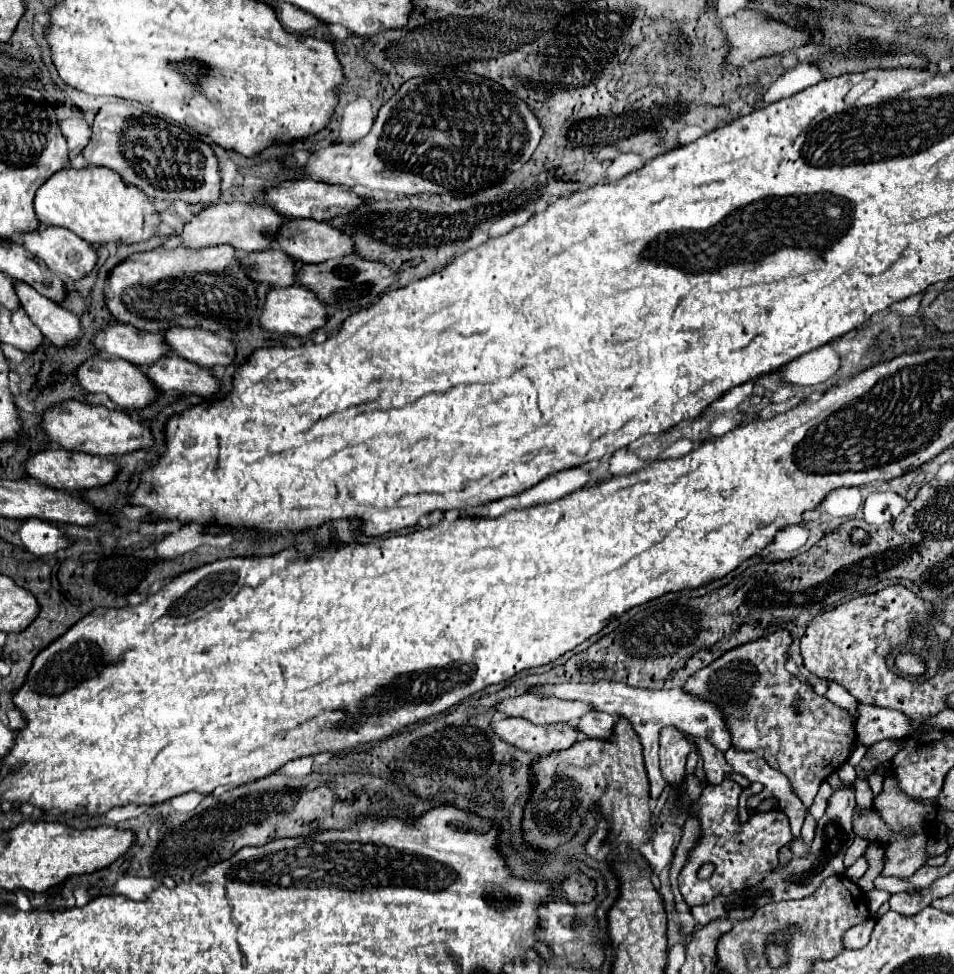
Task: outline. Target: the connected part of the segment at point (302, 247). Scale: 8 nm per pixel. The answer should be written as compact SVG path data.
M295 219L283 227L283 251L301 263L323 263L355 253L349 233L323 221Z

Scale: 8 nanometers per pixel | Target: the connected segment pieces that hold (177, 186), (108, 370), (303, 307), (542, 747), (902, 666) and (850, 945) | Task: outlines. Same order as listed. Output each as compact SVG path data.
M99 111L93 123L91 143L83 149L83 157L87 159L87 165L109 167L121 175L127 185L139 187L157 201L181 199L207 207L215 205L221 195L219 165L213 149L193 133L151 115L123 119Z
M95 357L95 359L89 359L85 361L79 369L77 369L77 381L79 385L89 391L89 393L107 393L109 399L121 407L121 409L131 409L131 411L137 411L137 409L145 409L151 401L155 401L155 395L157 395L157 389L155 385L151 383L151 379L147 375L143 375L145 371L141 371L137 365L125 361L125 359L101 359L101 357Z
M303 285L271 289L261 313L261 325L265 329L291 335L309 335L321 329L327 319L327 307Z
M521 717L495 719L493 731L507 743L535 755L549 755L569 749L577 741L577 727L571 723L533 725Z
M899 653L897 659L895 659L895 665L901 673L907 673L911 677L919 677L927 671L927 665L925 665L925 659L915 655L915 653Z
M867 919L865 923L859 923L843 933L843 947L845 949L859 949L867 945L867 939L871 935L871 927L875 925L875 919Z

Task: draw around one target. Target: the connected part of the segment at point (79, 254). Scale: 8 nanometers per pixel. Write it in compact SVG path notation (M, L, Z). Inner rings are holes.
M41 227L39 231L19 235L17 239L53 273L63 273L75 281L89 275L97 263L93 245L63 227Z

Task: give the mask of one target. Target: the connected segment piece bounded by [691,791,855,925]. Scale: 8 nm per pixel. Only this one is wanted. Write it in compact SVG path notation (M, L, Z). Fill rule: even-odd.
M837 791L837 793L833 793L831 799L829 799L827 813L817 823L815 839L809 845L809 855L795 857L785 867L775 869L769 875L763 875L763 879L757 881L757 885L749 885L747 889L733 891L733 893L719 893L709 903L693 907L691 913L697 919L697 923L699 925L707 925L707 923L711 923L715 919L731 919L731 921L749 919L749 917L753 917L753 913L759 907L763 907L767 903L789 901L789 899L803 899L803 897L815 893L815 889L827 877L841 875L845 871L845 867L843 867L843 855L845 855L847 847L855 839L855 833L851 829L853 811L855 811L855 791Z

